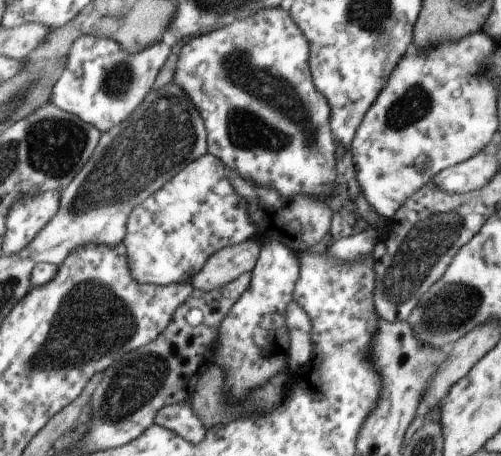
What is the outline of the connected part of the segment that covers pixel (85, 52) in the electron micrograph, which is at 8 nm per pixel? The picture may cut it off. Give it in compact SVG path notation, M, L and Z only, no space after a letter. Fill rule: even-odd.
M79 36L69 50L66 68L54 85L51 101L65 111L77 114L77 117L89 122L89 125L94 125L101 133L108 132L112 127L125 121L135 111L135 108L143 103L146 95L151 91L155 79L157 79L157 73L165 65L170 53L169 39L132 53L127 49L121 49L119 43L112 38Z

